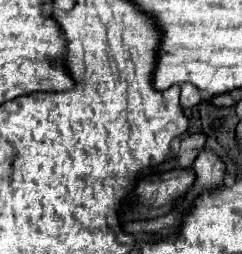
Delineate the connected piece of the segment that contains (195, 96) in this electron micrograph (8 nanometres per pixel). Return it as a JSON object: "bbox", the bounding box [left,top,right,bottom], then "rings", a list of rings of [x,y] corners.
{"bbox":[180,84,200,108],"rings":[[[182,84],[180,90],[180,104],[183,108],[194,107],[200,102],[200,92],[194,84]]]}

